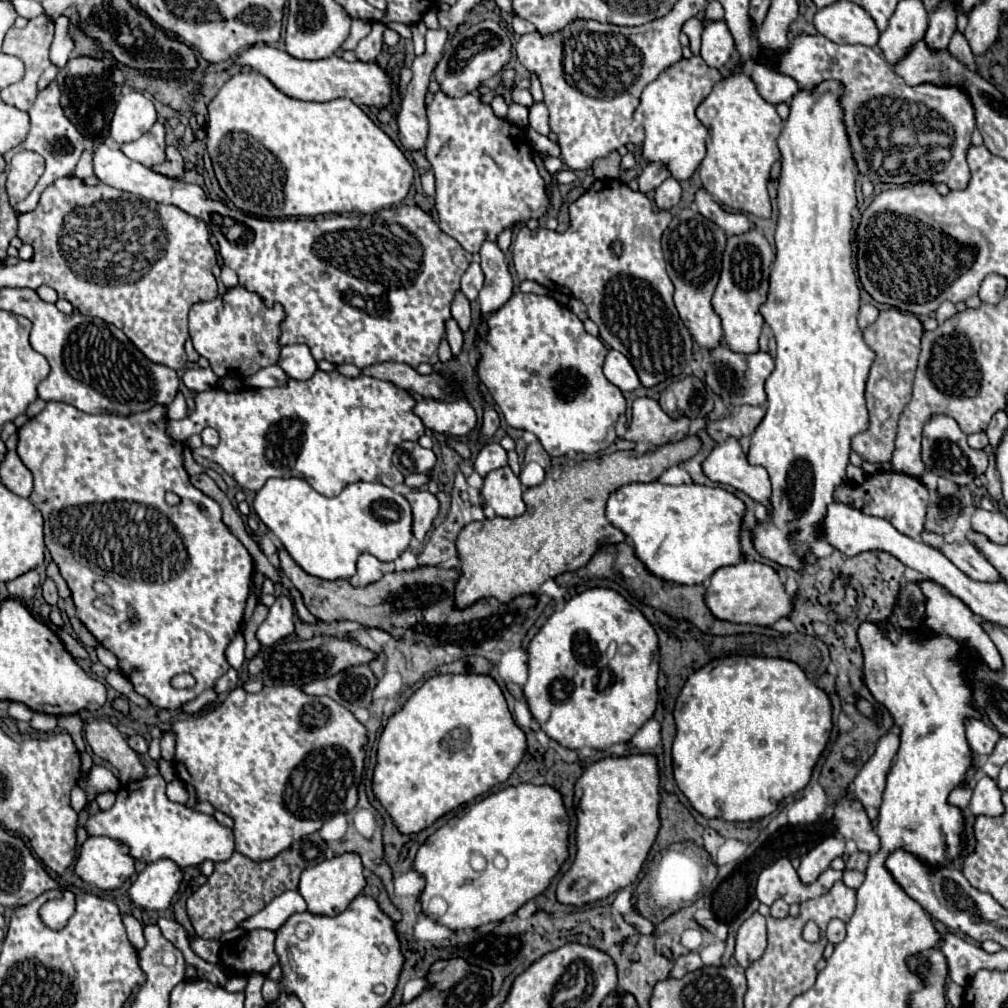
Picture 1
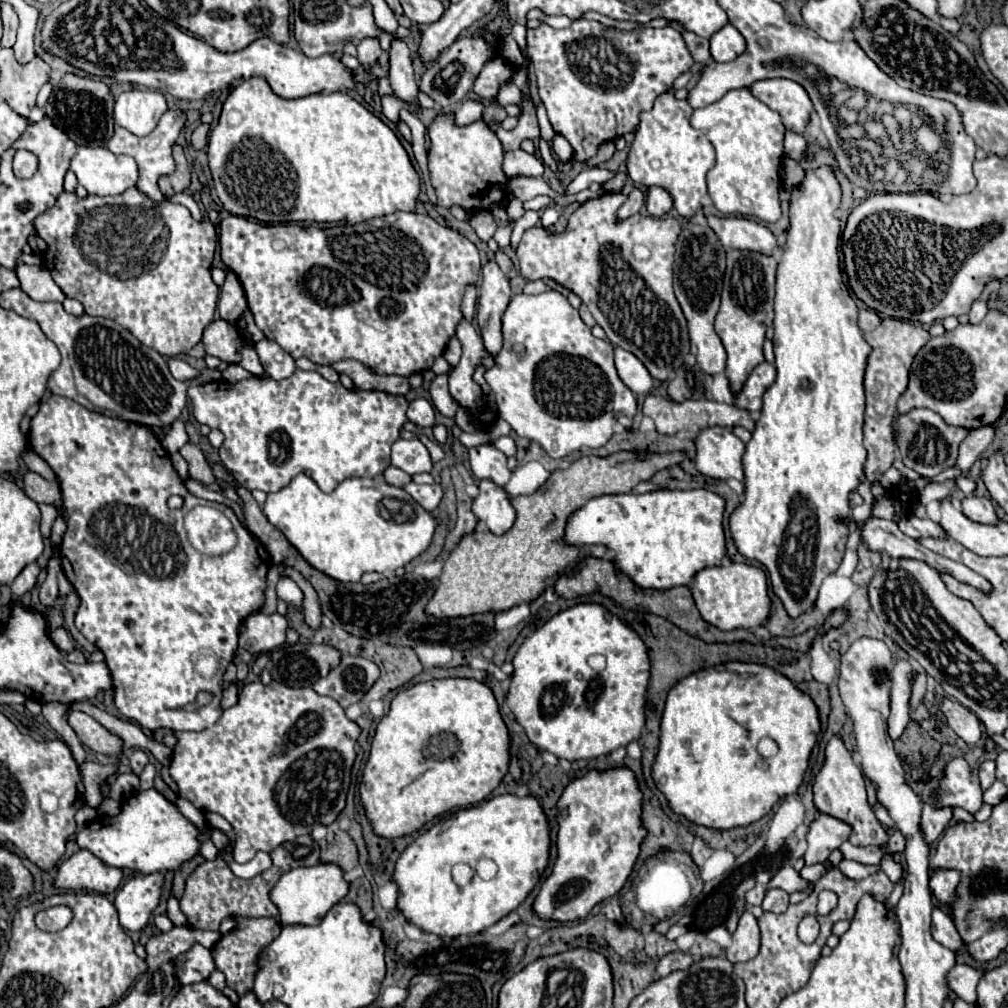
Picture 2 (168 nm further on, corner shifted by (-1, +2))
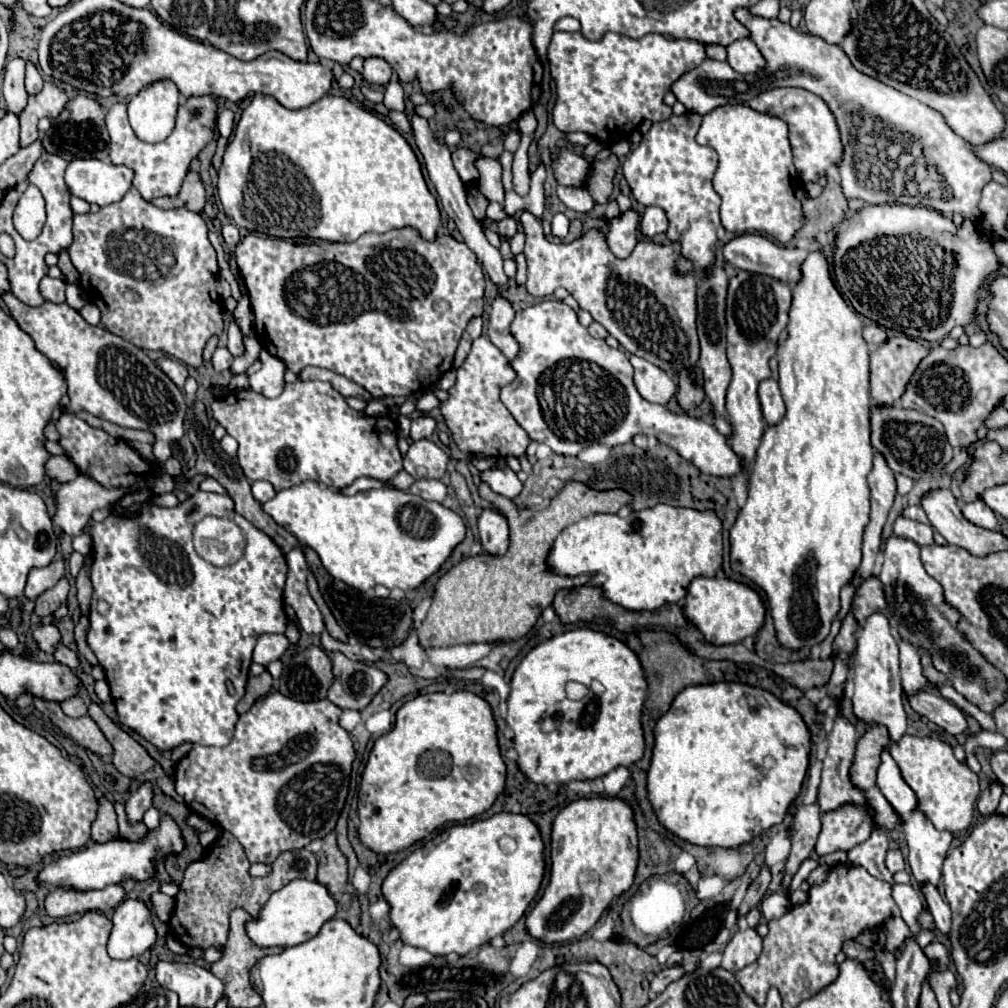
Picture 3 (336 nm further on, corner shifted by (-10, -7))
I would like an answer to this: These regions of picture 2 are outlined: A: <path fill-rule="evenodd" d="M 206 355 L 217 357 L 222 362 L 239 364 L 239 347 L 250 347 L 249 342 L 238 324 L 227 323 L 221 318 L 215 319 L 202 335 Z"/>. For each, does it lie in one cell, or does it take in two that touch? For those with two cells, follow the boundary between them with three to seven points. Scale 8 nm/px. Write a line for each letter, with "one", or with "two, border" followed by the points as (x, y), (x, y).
A: one

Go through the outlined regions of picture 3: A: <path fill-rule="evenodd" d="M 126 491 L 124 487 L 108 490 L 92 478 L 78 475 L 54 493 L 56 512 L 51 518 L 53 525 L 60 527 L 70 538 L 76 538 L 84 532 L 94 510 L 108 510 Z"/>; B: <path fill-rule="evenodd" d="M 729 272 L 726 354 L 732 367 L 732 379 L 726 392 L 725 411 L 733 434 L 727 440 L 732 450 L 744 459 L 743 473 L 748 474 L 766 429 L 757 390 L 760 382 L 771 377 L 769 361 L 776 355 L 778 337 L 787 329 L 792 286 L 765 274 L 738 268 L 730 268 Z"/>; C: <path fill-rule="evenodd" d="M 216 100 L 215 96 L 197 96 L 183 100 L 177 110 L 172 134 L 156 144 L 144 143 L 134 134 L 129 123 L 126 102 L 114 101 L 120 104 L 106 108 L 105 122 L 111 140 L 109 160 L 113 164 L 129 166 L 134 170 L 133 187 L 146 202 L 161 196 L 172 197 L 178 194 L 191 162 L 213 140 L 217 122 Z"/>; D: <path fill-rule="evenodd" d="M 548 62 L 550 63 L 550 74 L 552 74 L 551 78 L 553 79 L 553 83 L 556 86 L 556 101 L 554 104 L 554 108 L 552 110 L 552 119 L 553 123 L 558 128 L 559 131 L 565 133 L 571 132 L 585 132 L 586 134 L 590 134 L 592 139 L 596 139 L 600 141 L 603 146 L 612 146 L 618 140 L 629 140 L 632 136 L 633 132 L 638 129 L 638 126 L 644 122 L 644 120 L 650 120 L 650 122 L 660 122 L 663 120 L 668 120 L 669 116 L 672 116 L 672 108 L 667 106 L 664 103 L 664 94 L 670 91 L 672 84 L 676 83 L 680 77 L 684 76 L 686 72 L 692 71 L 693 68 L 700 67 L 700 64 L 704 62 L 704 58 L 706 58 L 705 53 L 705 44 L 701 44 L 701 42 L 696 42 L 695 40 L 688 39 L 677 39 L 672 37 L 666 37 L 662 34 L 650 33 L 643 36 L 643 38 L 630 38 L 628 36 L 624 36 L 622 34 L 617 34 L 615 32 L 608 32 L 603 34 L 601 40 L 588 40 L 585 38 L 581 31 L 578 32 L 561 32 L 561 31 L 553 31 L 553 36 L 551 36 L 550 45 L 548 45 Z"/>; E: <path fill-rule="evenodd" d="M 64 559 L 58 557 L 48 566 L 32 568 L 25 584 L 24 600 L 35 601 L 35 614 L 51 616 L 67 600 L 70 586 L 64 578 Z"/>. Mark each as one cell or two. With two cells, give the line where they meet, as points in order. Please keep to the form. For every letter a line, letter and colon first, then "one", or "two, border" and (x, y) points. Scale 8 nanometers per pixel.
A: one
B: one
C: one
D: one
E: two, border (63, 577), (44, 591), (35, 601)

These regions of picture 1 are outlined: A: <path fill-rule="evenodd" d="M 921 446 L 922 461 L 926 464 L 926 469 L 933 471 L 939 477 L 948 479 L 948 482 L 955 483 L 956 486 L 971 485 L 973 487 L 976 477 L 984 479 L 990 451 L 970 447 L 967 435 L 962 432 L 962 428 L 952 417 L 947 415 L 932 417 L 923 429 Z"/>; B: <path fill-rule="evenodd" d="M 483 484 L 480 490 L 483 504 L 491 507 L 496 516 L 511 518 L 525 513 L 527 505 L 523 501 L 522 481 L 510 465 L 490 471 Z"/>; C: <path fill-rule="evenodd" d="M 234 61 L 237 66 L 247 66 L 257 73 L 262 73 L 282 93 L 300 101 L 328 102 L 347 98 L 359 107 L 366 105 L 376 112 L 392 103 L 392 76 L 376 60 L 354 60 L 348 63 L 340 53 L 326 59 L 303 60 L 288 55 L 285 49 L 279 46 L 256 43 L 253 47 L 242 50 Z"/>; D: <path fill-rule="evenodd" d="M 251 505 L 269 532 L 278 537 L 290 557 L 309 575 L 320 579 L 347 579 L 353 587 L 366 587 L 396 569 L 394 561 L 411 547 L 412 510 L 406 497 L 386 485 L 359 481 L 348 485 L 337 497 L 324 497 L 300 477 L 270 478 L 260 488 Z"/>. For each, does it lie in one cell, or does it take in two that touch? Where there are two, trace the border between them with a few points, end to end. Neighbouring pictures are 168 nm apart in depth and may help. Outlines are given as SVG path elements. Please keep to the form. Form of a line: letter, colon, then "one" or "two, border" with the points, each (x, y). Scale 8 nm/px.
A: one
B: one
C: one
D: two, border (393, 561), (379, 559), (374, 554), (364, 551), (356, 559), (355, 573), (349, 580)

